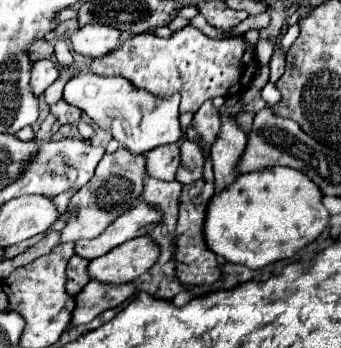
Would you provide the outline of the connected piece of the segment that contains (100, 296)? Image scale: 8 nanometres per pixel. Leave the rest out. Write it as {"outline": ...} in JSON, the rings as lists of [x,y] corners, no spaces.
{"outline":[[[89,281],[83,291],[75,297],[75,311],[71,315],[71,327],[83,325],[93,321],[97,315],[101,315],[107,309],[113,309],[121,305],[125,299],[129,299],[135,293],[133,283],[125,283],[119,287],[113,285],[101,285],[97,281]]]}

